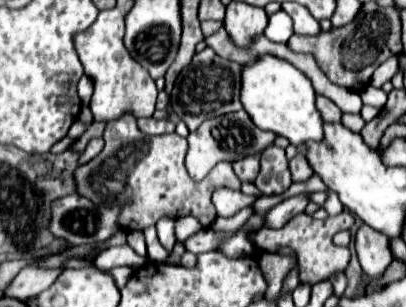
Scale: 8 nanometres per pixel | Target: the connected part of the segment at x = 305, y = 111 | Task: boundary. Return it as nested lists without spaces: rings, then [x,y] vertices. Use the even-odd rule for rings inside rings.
[[[258,56],[250,66],[242,66],[242,88],[240,102],[252,122],[270,130],[278,136],[284,136],[294,146],[302,146],[308,140],[322,140],[322,116],[314,104],[314,88],[308,76],[304,76],[298,68],[294,68],[288,60],[276,56]]]

